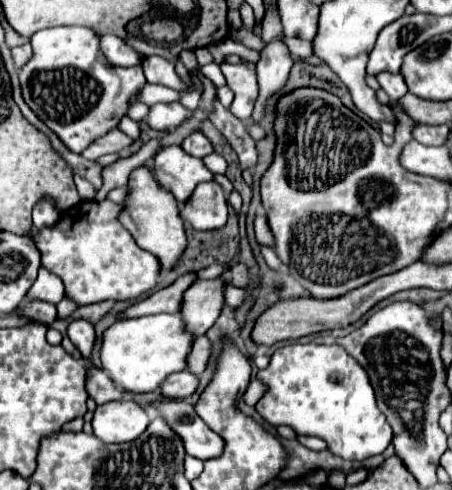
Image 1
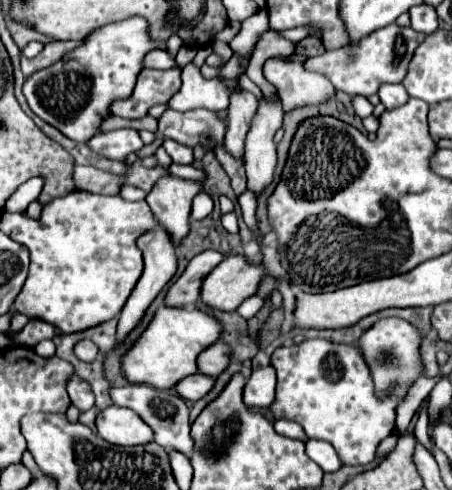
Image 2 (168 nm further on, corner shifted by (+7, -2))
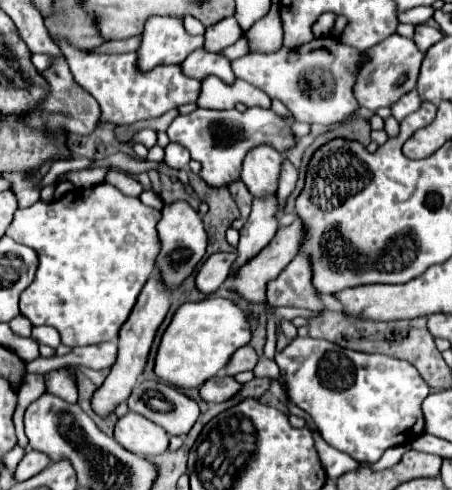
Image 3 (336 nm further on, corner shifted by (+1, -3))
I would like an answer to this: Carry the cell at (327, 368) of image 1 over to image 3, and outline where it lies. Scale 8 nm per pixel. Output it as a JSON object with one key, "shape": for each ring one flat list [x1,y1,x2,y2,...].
{"shape":[[296,336,280,354,276,354,276,364,286,384,288,400,312,416,322,438,330,446,350,454,358,462,378,462,386,448,404,446,410,440,418,438,426,428,420,406,422,400,430,394,430,388,426,386,426,382,422,382,418,370,414,370,414,366,404,360,382,354,354,352,334,346,332,342,314,340,310,336]]}

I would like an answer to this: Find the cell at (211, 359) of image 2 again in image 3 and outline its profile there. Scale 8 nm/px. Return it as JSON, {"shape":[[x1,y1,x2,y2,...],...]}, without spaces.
{"shape":[[244,346,244,348,240,348,240,350,234,352,232,360,230,360,228,366,226,366,226,374,228,374,228,376,236,376,238,372,254,370,256,362,258,362,256,350,254,350,252,346]]}

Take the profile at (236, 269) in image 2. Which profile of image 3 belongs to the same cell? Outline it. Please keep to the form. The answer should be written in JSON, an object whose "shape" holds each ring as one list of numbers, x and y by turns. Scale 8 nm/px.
{"shape":[[300,220,292,222,290,226,280,226,272,242,246,266,242,266,242,274,232,276,234,290,248,302,262,304,266,300,266,282,276,278,300,252,304,238,304,224]]}

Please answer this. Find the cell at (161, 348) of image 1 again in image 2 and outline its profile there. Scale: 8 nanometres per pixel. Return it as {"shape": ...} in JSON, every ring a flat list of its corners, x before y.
{"shape":[[160,307,146,331,122,355,122,371,128,383,152,385,156,389,172,389,186,375,196,373,196,357,202,349,220,339,220,323,200,309]]}

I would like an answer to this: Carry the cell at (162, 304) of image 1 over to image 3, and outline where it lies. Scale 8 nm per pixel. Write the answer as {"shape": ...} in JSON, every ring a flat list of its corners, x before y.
{"shape":[[218,252,218,254,212,254,204,262,204,266,200,268,200,272,196,276,198,290,202,290,204,294,210,294,216,288,220,288,220,284,232,274,234,258,236,258,234,252]]}

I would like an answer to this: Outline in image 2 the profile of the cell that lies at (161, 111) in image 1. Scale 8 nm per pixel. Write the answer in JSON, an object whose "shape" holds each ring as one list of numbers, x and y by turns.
{"shape":[[168,109,158,119,158,133,164,135,164,139,174,139,188,147,206,143,208,137,214,143,222,143,224,121,206,109,192,109,184,113]]}

